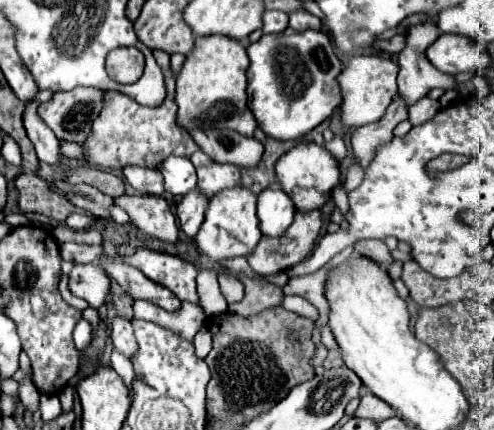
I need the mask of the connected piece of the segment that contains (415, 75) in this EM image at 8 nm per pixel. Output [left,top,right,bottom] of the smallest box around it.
[397,24,457,108]

